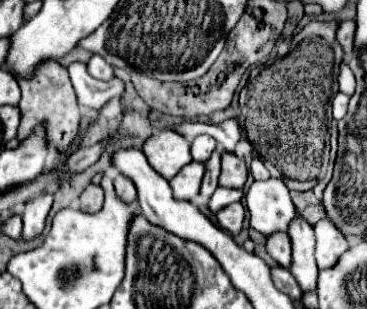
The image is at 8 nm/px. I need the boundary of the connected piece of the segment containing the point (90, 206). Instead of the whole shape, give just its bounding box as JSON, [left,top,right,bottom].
[81,185,103,213]

